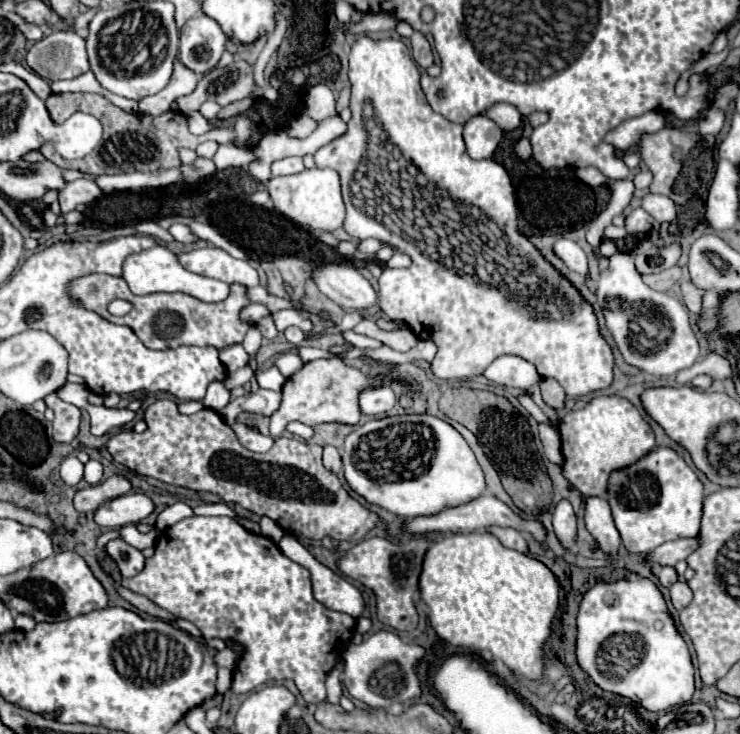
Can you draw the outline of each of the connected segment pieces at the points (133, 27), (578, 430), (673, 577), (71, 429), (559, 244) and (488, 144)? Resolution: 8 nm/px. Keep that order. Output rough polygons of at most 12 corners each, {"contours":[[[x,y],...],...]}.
{"contours":[[[174,5],[100,9],[86,37],[92,73],[136,101],[170,81]],[[596,397],[558,425],[584,497],[656,447],[628,399]],[[662,567],[660,585],[670,587],[678,581],[674,567]],[[56,393],[46,397],[54,409],[54,439],[72,441],[80,425],[80,409]],[[570,239],[556,241],[554,251],[570,269],[590,273],[588,255]],[[476,115],[464,125],[472,159],[488,159],[502,139],[502,129]]]}

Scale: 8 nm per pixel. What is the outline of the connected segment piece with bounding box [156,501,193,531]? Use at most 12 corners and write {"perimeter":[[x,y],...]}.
{"perimeter":[[185,502],[164,509],[158,516],[156,528],[165,531],[193,510]]}

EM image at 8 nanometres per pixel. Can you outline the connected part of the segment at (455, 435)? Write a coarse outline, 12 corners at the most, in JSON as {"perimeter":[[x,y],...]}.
{"perimeter":[[432,415],[358,425],[354,493],[400,517],[480,497],[464,437]]}

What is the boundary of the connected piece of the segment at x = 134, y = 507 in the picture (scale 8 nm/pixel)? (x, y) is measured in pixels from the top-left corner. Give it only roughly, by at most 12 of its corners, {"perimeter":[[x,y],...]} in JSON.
{"perimeter":[[144,493],[102,503],[94,523],[110,529],[136,525],[154,511]]}

